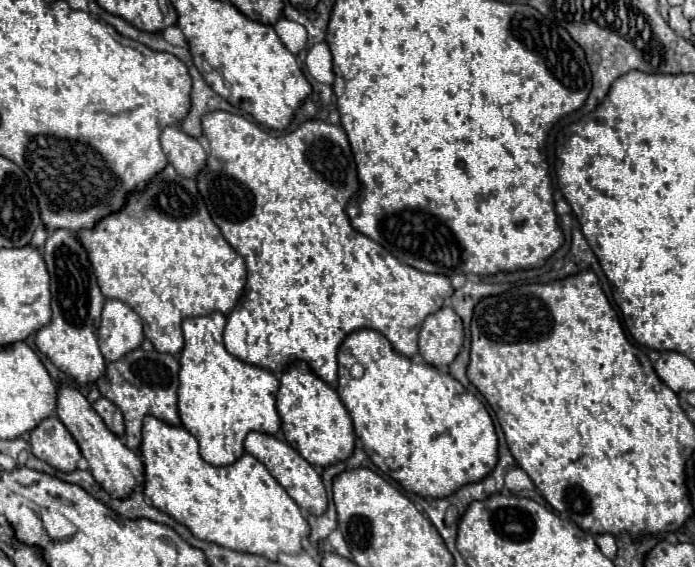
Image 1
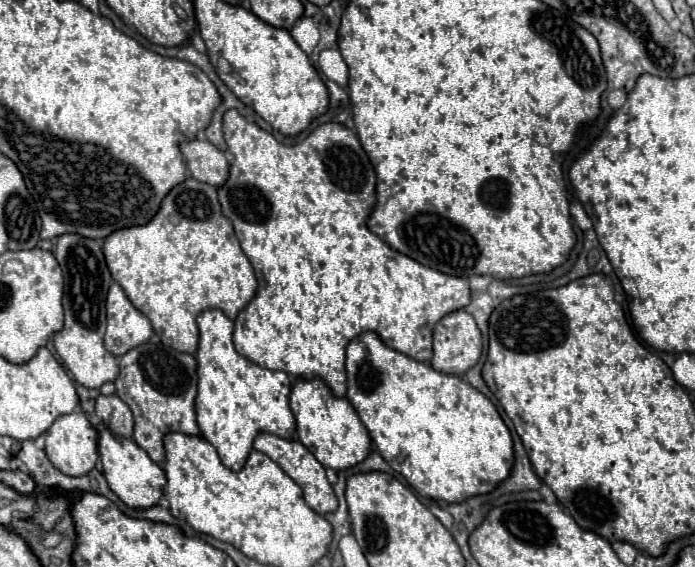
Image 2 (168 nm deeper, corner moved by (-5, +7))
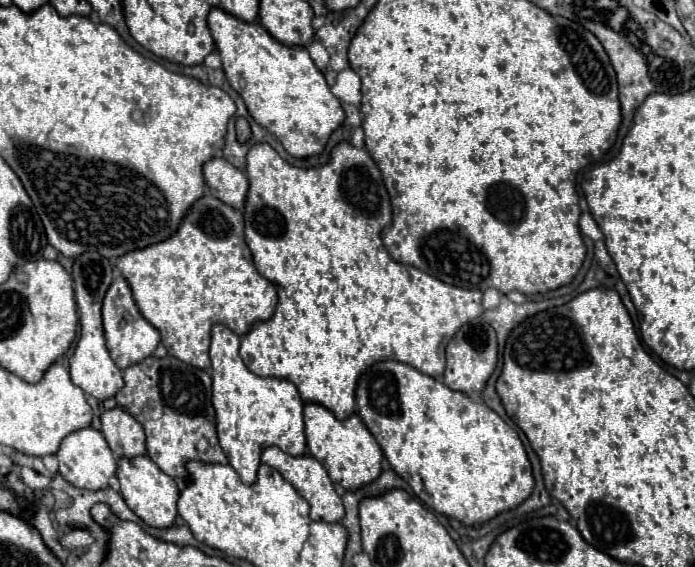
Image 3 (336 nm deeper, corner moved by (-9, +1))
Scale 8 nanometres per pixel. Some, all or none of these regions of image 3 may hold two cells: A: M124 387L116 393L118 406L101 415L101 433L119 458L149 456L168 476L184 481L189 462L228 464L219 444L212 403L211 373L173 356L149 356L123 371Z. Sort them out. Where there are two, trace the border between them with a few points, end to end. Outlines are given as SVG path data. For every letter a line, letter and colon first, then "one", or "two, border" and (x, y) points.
A: two, border (116, 407), (120, 407), (129, 413), (141, 425), (145, 435), (147, 454)

